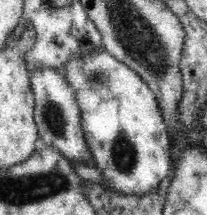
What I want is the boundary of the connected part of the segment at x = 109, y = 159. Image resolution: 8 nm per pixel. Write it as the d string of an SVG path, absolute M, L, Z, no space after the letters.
M106 49L84 53L81 57L71 58L64 66L63 73L69 82L70 88L75 92L80 110L94 110L104 100L118 98L118 120L122 124L122 138L116 140L116 150L110 148L110 142L98 142L94 136L90 136L91 163L100 169L104 177L105 188L112 189L118 194L141 195L158 188L158 185L171 173L173 160L171 155L170 138L168 138L168 126L164 123L162 111L160 110L156 94L150 89L150 85L142 80L136 71L130 69L126 64L118 61L110 55Z

